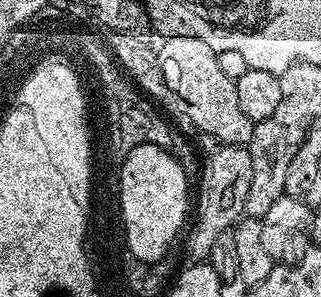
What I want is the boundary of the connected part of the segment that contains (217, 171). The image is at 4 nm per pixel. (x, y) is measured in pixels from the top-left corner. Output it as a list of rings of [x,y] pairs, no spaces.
[[[204,137],[202,143],[204,143],[204,149],[202,147],[202,164],[198,184],[200,194],[197,197],[195,194],[194,197],[193,229],[186,237],[188,239],[188,253],[192,256],[189,258],[196,263],[207,262],[211,258],[214,243],[218,243],[218,235],[229,232],[236,222],[245,216],[244,204],[246,203],[246,195],[250,195],[250,175],[252,174],[252,156],[248,154],[245,146],[224,145],[215,137]]]

